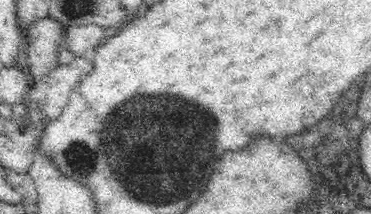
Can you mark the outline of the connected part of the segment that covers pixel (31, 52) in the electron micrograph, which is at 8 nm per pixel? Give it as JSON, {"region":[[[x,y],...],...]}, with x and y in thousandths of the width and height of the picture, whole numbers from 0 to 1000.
{"region":[[[121,84],[97,98],[62,173],[75,229],[75,318],[81,369],[108,364],[135,322],[151,313],[146,285],[151,234],[167,215],[175,126],[146,89]]]}

